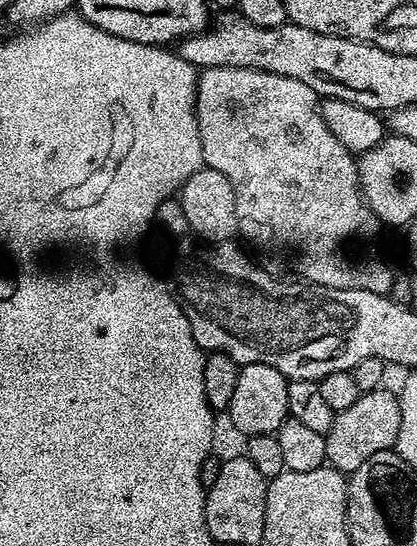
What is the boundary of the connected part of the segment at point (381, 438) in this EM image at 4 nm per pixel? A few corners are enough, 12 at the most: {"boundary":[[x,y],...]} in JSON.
{"boundary":[[359,393],[325,434],[329,464],[347,475],[394,449],[400,397]]}

